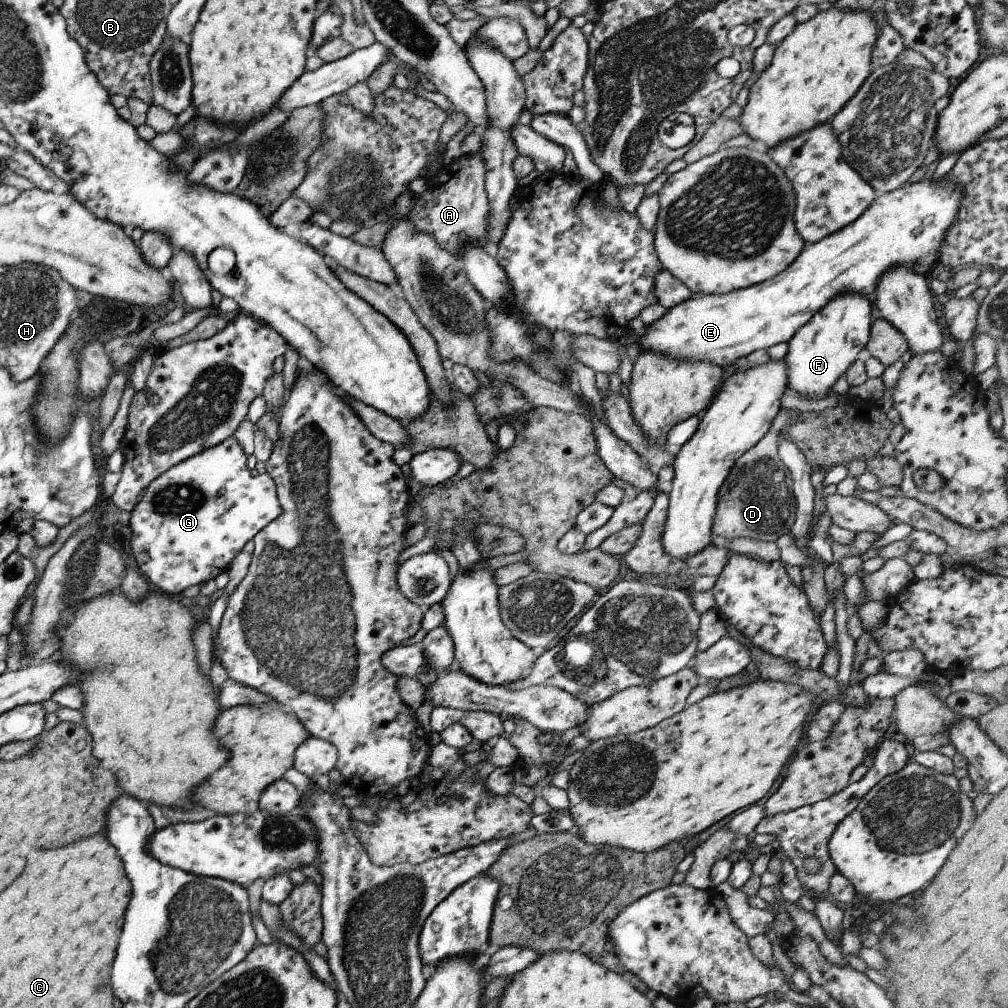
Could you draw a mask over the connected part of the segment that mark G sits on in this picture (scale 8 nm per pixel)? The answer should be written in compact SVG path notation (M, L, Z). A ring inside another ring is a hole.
M227 437L168 468L146 486L145 494L130 512L130 548L136 569L153 586L175 595L187 586L199 586L214 579L226 570L242 546L280 513L273 479L267 473L251 476L245 467L245 458L241 446L233 437Z

